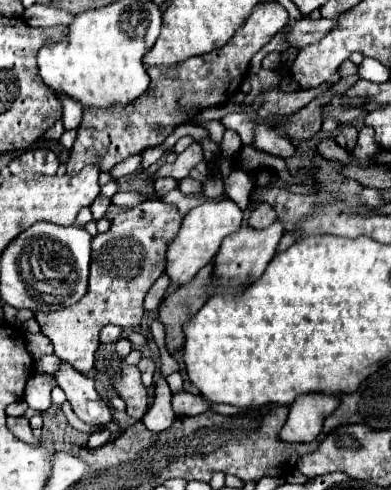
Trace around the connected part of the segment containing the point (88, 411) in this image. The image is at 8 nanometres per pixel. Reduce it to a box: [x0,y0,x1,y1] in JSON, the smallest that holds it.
[55,361,111,425]

